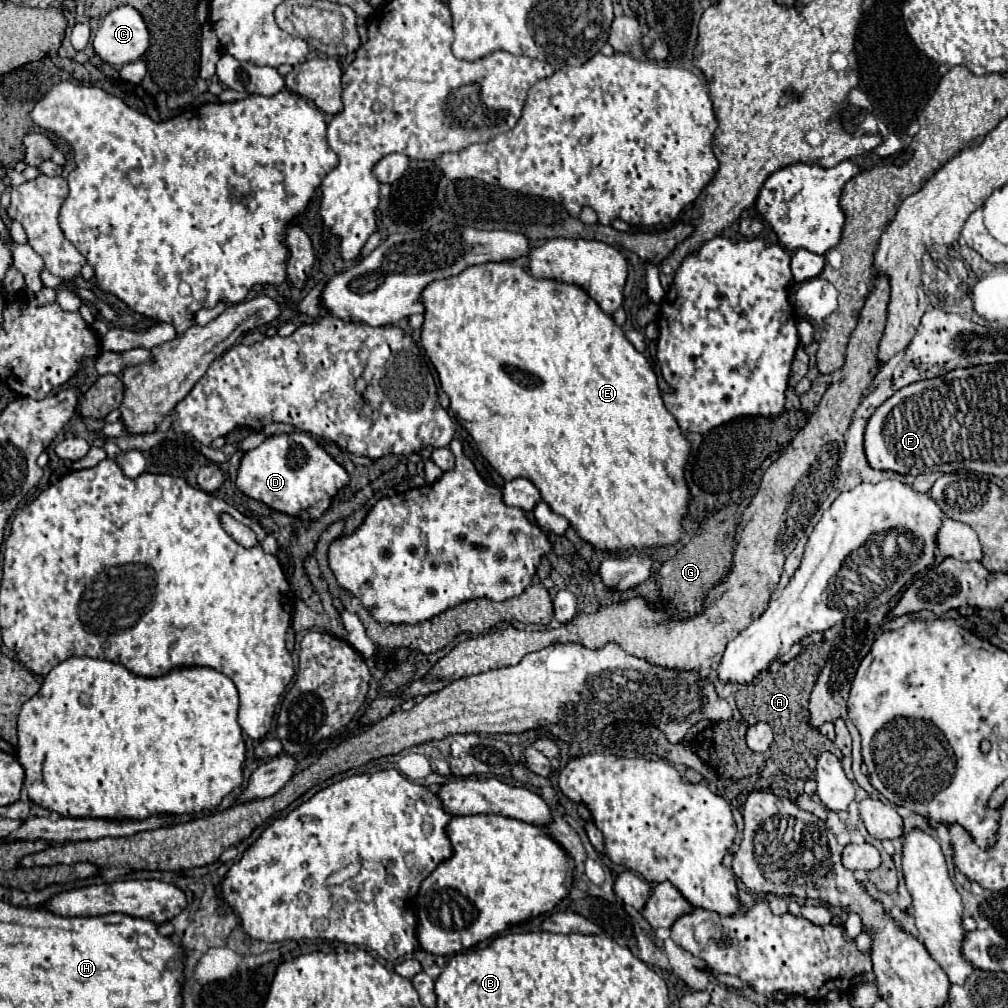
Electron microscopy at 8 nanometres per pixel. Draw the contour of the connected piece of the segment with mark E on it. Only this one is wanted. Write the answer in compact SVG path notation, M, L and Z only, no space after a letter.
M484 262L466 266L458 276L442 278L430 282L422 294L424 304L424 324L422 324L422 348L426 350L430 362L434 364L442 390L450 396L450 412L456 416L458 424L474 438L482 456L490 466L504 478L528 478L542 494L542 500L560 516L568 518L576 528L578 536L600 550L628 550L628 548L650 548L672 544L682 536L682 518L688 508L690 492L684 482L684 464L688 460L690 444L682 436L676 418L664 408L656 374L648 360L626 340L620 326L614 324L612 316L602 312L600 306L576 284L566 284L556 280L538 280L514 262Z

